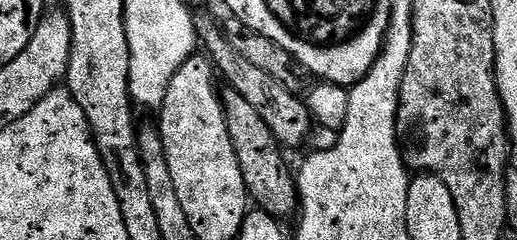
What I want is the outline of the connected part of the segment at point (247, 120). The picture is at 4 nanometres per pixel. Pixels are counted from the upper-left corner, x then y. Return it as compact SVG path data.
M226 88L220 94L221 106L225 108L227 131L231 135L231 143L235 147L235 155L239 159L239 171L243 171L243 183L249 192L252 204L258 209L278 219L286 219L298 212L299 198L297 195L297 179L294 170L289 170L285 162L283 146L277 137L267 127L263 115L239 95L237 89Z

